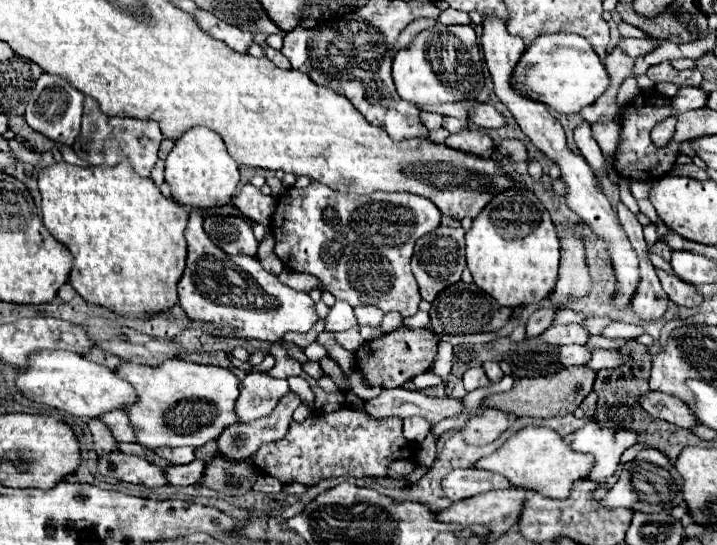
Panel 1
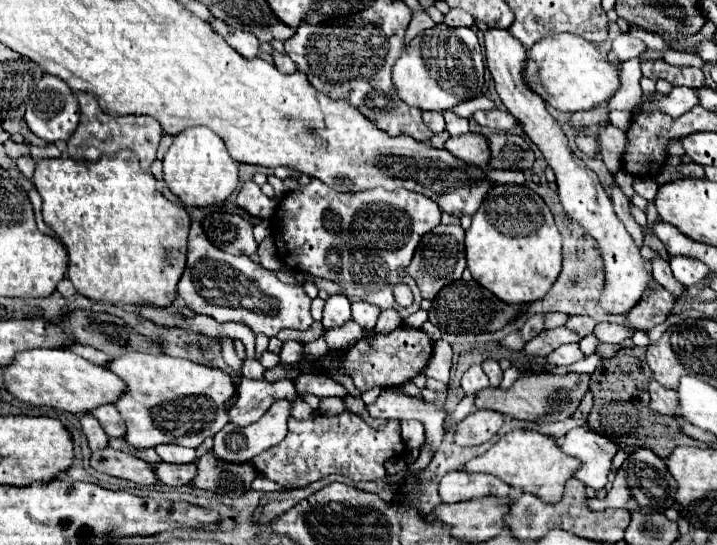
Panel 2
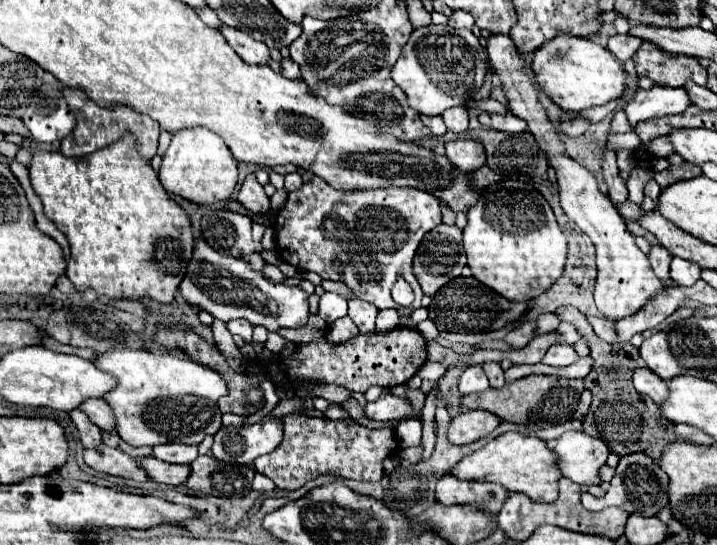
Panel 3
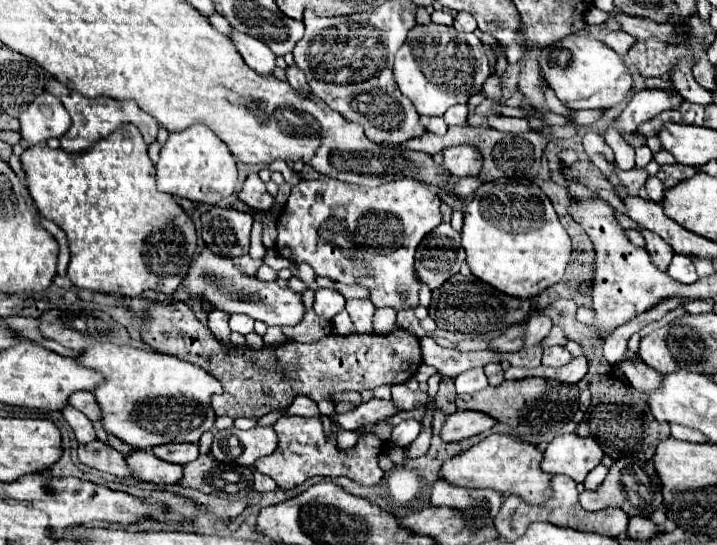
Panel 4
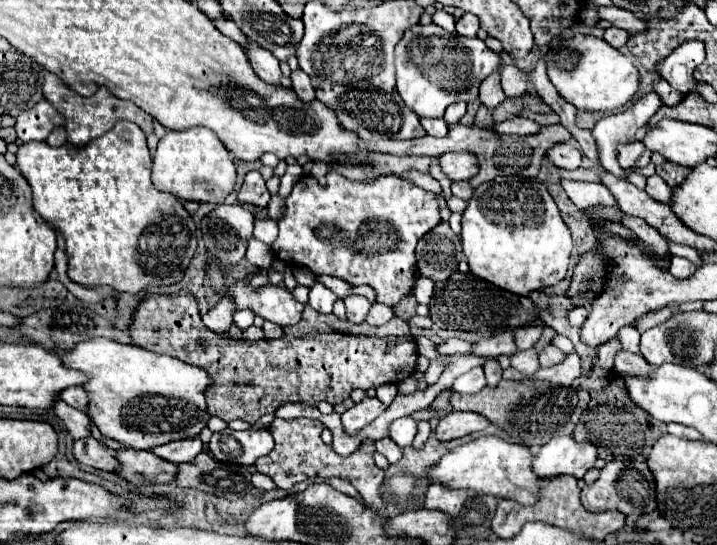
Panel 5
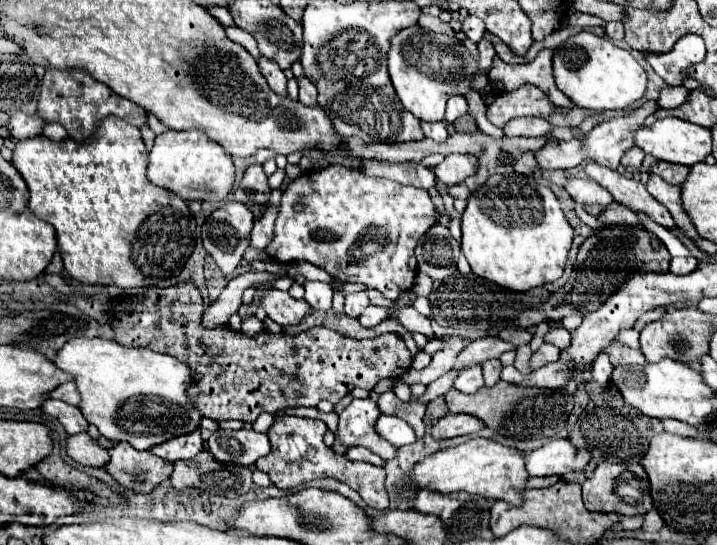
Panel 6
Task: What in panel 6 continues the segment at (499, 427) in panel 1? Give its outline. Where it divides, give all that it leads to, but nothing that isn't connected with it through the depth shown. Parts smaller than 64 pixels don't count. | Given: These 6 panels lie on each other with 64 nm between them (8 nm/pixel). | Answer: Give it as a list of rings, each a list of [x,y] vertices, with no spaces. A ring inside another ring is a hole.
[[[446,414],[444,418],[440,418],[432,426],[432,436],[436,440],[442,440],[442,438],[454,438],[454,436],[462,436],[462,434],[480,432],[482,428],[484,428],[484,422],[476,420],[474,416],[468,416],[468,414]]]

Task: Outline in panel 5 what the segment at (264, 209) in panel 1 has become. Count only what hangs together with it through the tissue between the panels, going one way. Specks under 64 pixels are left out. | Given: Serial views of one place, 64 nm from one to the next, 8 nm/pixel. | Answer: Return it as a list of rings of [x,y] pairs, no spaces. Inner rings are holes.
[[[252,170],[246,174],[244,178],[244,184],[238,192],[238,200],[240,202],[246,202],[246,204],[254,204],[254,206],[260,206],[260,208],[266,208],[268,202],[270,202],[270,192],[266,188],[266,182],[264,178],[260,176],[258,170]]]

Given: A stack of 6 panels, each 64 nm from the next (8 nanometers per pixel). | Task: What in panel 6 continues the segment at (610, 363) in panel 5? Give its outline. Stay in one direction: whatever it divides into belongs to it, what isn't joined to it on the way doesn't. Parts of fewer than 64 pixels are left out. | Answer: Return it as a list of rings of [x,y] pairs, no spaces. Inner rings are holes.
[[[600,352],[598,360],[596,360],[594,366],[592,366],[592,376],[596,378],[596,382],[598,382],[598,384],[608,384],[612,370],[614,370],[614,366],[610,364],[608,354],[606,354],[606,352]]]

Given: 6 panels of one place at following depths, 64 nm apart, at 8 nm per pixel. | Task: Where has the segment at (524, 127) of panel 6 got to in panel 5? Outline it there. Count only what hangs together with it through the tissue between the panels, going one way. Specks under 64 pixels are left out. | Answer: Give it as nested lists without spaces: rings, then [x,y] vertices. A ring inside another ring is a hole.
[[[512,118],[512,120],[504,120],[500,124],[492,124],[494,132],[498,134],[536,134],[540,130],[540,124],[528,120],[528,118]]]

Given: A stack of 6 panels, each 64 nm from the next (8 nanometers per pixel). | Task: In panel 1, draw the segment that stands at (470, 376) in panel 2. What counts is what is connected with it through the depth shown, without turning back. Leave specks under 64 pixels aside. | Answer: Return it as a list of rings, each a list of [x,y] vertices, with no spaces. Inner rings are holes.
[[[474,366],[474,368],[466,370],[466,374],[464,374],[464,388],[468,392],[472,392],[472,390],[482,388],[482,386],[490,386],[490,380],[484,374],[484,370],[480,366]]]

